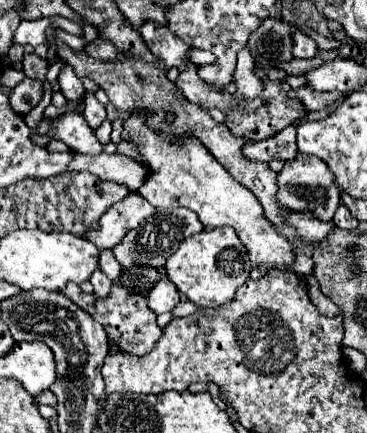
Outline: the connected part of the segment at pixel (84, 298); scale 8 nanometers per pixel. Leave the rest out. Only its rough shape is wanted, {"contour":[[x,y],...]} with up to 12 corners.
{"contour":[[69,283],[63,293],[121,351],[145,355],[163,329],[145,297],[119,283],[107,299]]}

